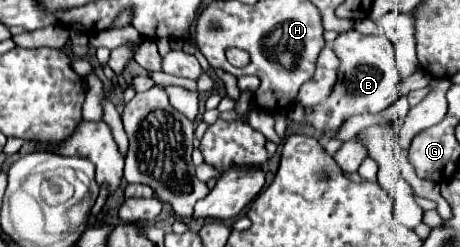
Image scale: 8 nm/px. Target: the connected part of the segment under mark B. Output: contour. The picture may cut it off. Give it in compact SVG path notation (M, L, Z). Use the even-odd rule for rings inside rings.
M347 30L335 38L333 50L341 62L339 64L341 80L335 84L333 94L325 102L313 106L313 114L305 114L303 106L295 106L293 114L289 114L289 118L293 122L307 122L317 130L337 130L341 126L341 122L347 120L349 116L363 114L365 110L371 114L377 114L377 112L389 108L391 104L395 104L401 96L409 94L411 90L425 88L431 80L431 76L425 70L417 70L409 78L395 80L395 74L397 74L395 50L393 50L393 44L389 42L389 38L385 38L381 34L367 36L357 30Z

